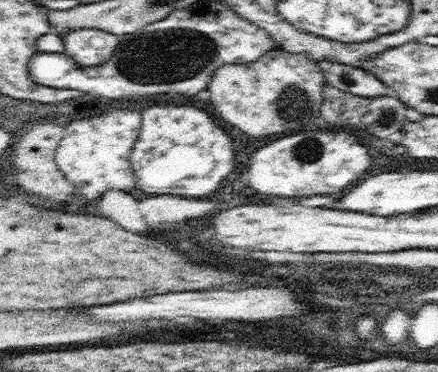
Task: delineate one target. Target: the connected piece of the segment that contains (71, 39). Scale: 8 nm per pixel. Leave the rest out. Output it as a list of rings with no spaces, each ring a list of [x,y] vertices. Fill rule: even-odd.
[[[78,28],[60,37],[64,39],[64,53],[85,67],[104,64],[119,45],[119,37],[96,28]]]

